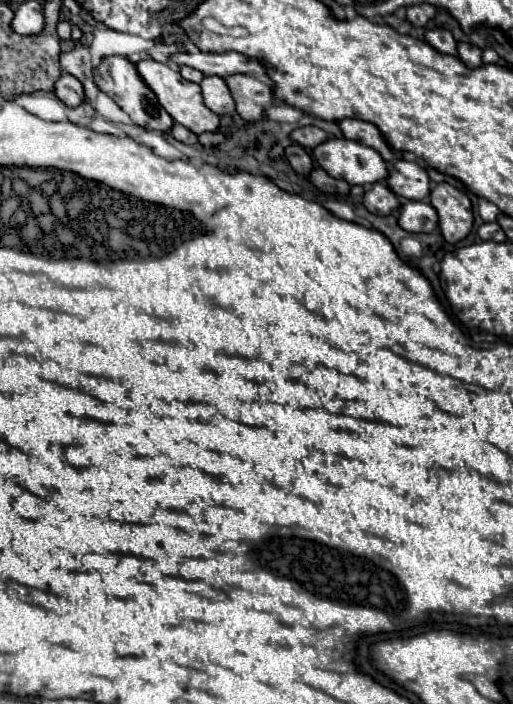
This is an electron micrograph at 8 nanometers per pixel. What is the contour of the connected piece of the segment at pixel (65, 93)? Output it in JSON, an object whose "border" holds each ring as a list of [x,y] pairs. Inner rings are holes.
{"border":[[[62,75],[56,81],[56,97],[66,103],[68,107],[78,107],[80,103],[84,103],[84,89],[82,83],[76,77],[70,75]]]}

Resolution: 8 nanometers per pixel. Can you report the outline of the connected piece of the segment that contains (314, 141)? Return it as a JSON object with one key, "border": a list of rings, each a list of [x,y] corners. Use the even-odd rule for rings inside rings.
{"border":[[[310,125],[310,127],[300,127],[300,129],[292,131],[290,139],[292,139],[294,143],[302,145],[304,149],[314,149],[314,147],[318,147],[320,143],[324,143],[324,141],[328,139],[328,135],[326,135],[322,129]]]}

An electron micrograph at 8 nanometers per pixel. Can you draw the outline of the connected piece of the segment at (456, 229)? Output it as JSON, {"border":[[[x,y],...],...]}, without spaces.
{"border":[[[440,183],[430,193],[430,203],[438,211],[440,231],[448,243],[462,241],[474,223],[470,199],[448,183]]]}

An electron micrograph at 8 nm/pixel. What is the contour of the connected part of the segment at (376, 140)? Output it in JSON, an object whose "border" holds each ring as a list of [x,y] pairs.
{"border":[[[342,119],[342,121],[338,121],[338,127],[346,139],[352,139],[362,145],[370,145],[372,149],[378,149],[378,153],[382,153],[382,157],[386,157],[386,161],[394,159],[392,151],[384,143],[376,125],[372,125],[368,121],[360,121],[360,119]]]}

